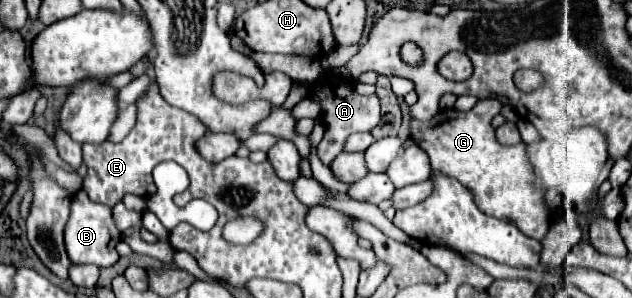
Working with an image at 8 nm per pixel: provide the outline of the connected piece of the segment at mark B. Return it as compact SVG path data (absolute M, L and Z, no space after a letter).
M79 190L71 198L71 214L69 222L65 224L65 248L73 264L95 264L95 266L111 266L117 262L119 254L115 244L119 240L119 230L113 222L111 208L91 202L85 190Z

